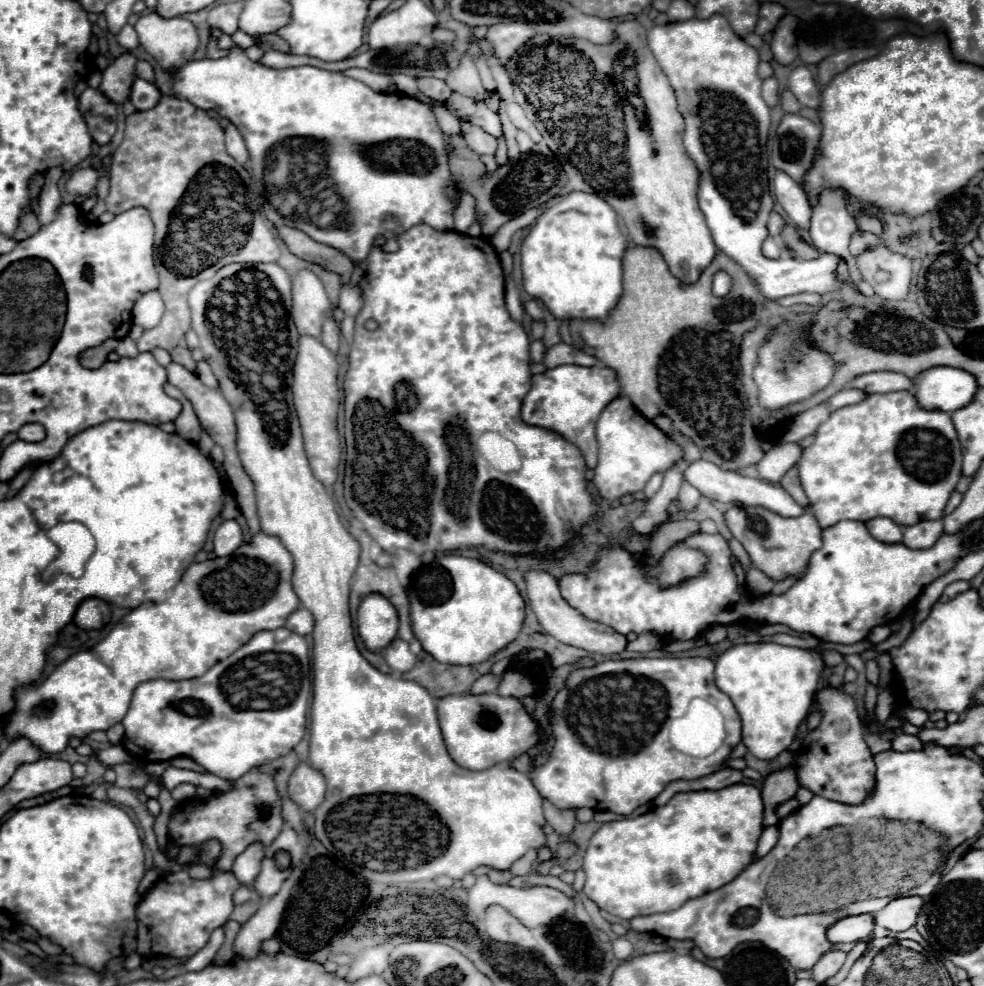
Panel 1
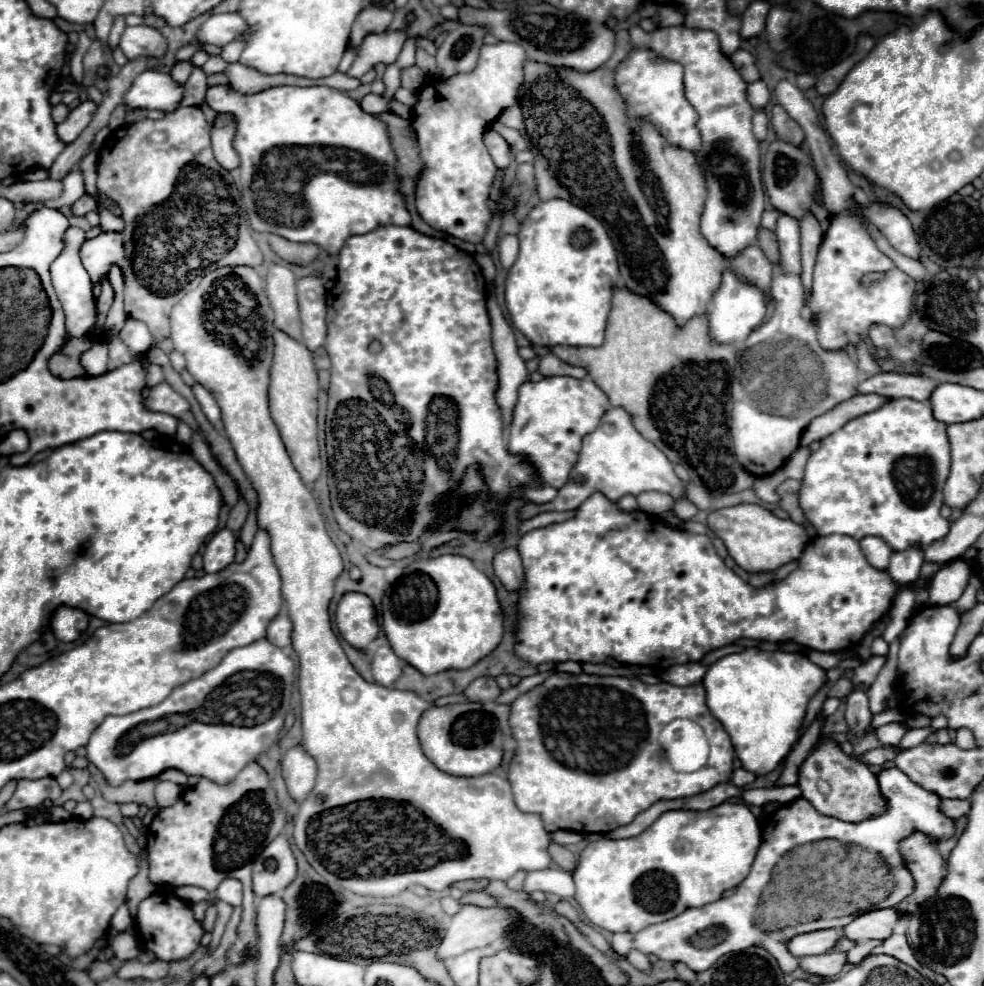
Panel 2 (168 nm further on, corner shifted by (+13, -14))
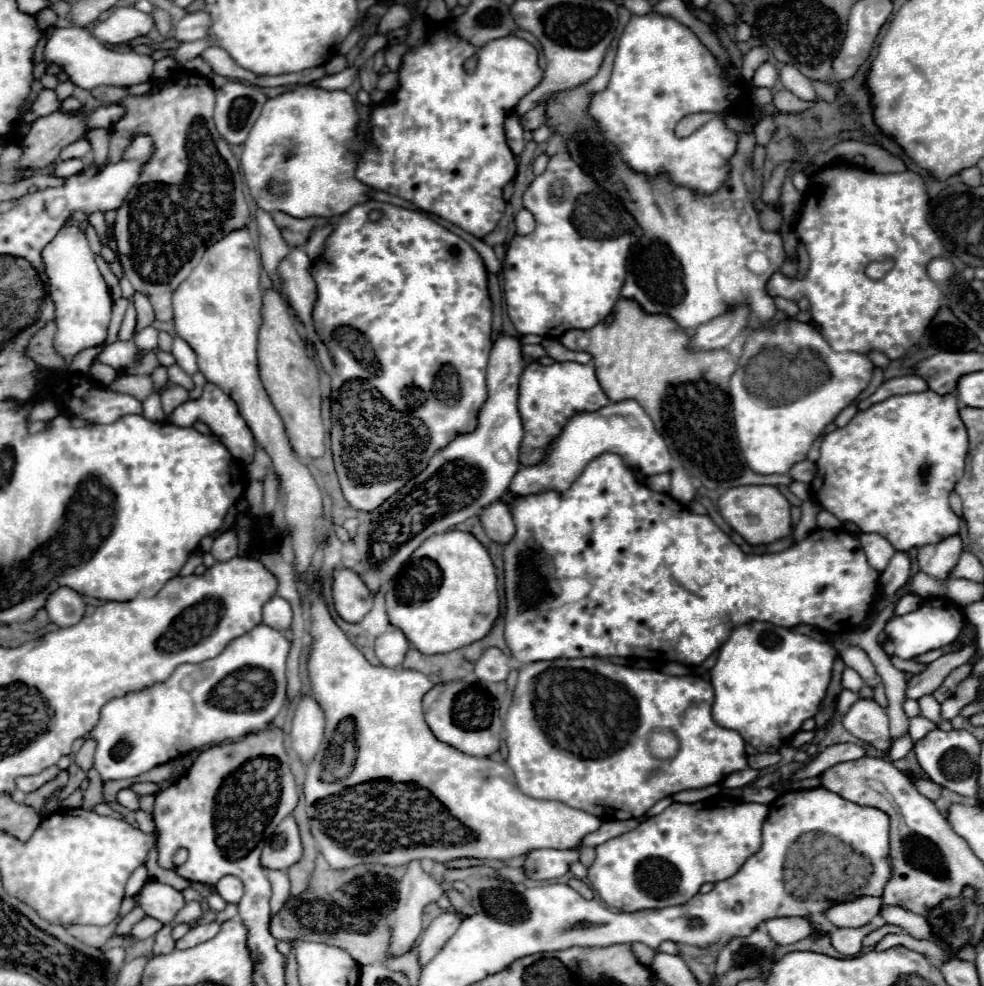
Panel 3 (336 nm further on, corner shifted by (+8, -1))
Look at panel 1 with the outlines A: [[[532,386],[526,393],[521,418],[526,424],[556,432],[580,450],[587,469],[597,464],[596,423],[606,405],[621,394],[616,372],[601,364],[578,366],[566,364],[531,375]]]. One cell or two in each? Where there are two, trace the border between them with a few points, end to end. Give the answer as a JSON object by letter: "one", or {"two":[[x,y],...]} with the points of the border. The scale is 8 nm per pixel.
{"A":"one"}

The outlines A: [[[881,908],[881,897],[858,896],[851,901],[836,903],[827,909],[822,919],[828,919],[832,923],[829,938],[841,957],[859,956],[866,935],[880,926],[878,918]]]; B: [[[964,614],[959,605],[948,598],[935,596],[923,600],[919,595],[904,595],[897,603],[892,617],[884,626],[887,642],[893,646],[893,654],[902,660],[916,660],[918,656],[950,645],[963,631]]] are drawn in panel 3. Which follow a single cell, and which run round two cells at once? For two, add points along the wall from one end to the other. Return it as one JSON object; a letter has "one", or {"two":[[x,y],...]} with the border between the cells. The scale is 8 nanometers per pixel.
{"A":{"two":[[877,921],[870,921],[856,927],[832,927]]},"B":{"two":[[923,600],[914,610],[903,614],[894,614]]}}

